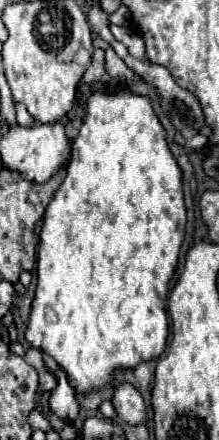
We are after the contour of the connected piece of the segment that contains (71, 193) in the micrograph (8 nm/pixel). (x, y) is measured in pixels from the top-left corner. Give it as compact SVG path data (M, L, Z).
M93 91L87 97L87 117L83 121L83 127L79 131L79 137L73 143L71 149L71 161L67 167L67 175L59 189L53 193L53 199L47 205L43 227L39 235L39 261L37 261L37 289L35 299L29 313L29 325L25 331L25 339L33 349L39 349L47 355L51 355L67 373L69 385L75 389L75 393L87 395L91 391L99 391L105 387L115 371L119 369L133 369L143 361L151 361L163 353L170 335L170 320L167 314L167 291L169 281L175 273L179 249L183 243L185 233L185 205L183 205L183 189L181 189L181 169L177 161L173 159L167 141L165 131L151 107L151 101L147 97L133 95L131 91Z

